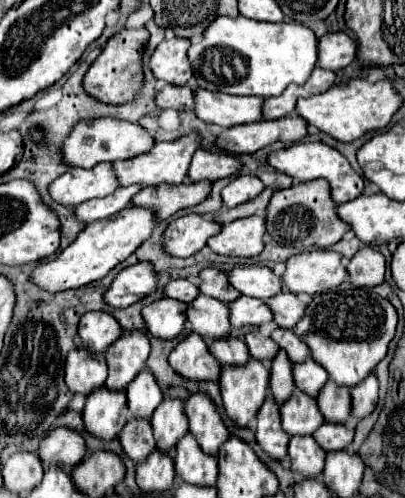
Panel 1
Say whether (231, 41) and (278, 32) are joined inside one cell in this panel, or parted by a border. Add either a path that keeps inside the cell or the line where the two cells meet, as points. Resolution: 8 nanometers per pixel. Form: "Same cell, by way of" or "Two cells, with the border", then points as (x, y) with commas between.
Same cell, by way of (254, 34)

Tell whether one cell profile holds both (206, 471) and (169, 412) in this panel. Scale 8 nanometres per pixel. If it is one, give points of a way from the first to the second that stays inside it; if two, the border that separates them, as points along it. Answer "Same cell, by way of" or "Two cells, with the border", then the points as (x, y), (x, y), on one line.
Two cells, with the border (173, 456), (175, 452), (177, 452), (177, 442), (180, 441), (182, 437), (185, 437), (186, 433), (189, 432)

